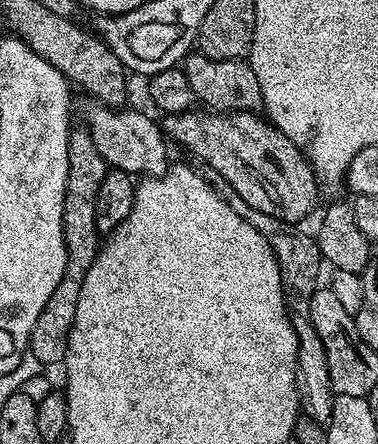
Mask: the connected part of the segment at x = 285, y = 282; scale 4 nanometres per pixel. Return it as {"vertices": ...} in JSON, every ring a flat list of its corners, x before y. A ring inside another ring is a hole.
{"vertices":[[223,184,218,187,219,195,227,201,229,208,237,212,257,232,265,236,265,240,273,248,277,256,277,264,281,272,281,284,283,285,283,297,287,304,287,315,291,317,291,323,297,336,297,364,299,365,299,405,302,413,309,420,317,420,324,428,331,423,331,413,333,412,333,391,329,380,329,360,325,360,325,344,321,344,321,336,313,328,309,320,309,300,313,292,317,289,315,282,319,278,319,266,321,259,319,256,319,243,314,237,302,234,294,225,283,222,281,219,266,215,264,212,251,210,233,188]]}

